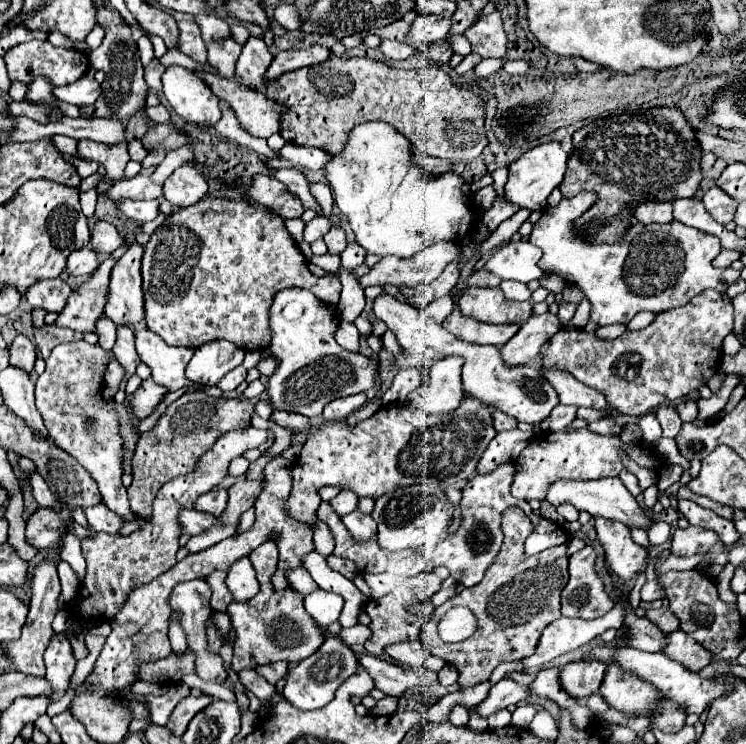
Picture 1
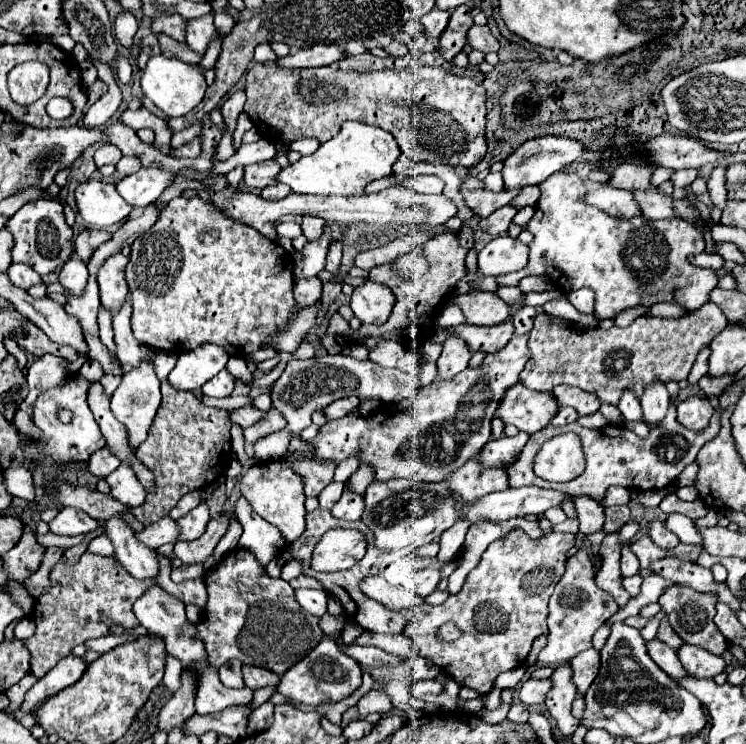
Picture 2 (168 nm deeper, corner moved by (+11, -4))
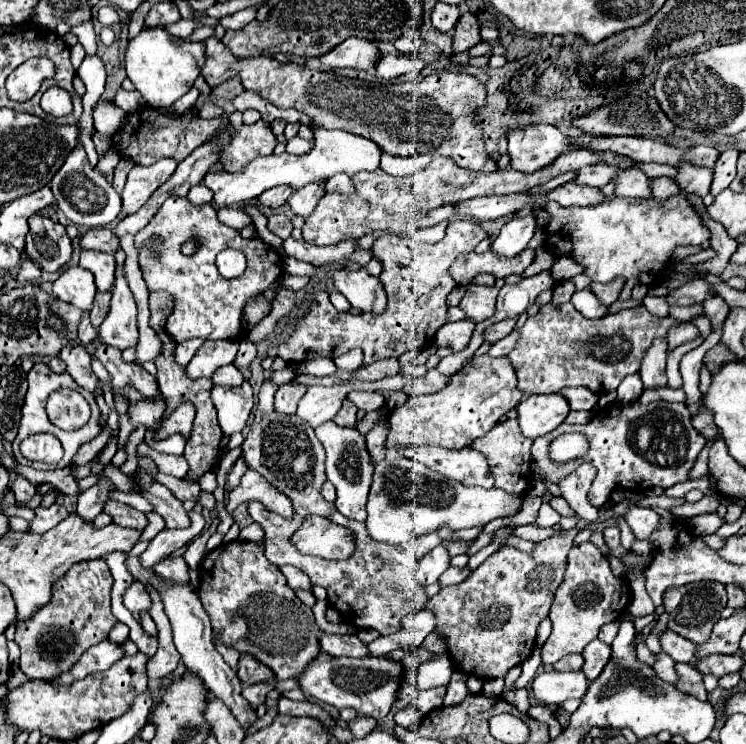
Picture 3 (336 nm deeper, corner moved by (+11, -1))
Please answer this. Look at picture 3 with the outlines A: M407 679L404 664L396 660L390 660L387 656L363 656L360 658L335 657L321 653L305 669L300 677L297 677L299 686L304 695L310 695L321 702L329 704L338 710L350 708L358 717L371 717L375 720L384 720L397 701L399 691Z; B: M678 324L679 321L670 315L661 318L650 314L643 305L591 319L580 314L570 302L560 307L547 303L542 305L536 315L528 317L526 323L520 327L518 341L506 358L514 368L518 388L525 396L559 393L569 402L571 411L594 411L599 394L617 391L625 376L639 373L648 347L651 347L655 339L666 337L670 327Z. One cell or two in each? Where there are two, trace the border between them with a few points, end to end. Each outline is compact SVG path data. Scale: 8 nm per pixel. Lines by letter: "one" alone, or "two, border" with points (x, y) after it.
A: one
B: two, border (558, 392), (567, 386), (583, 386), (591, 389), (598, 395)

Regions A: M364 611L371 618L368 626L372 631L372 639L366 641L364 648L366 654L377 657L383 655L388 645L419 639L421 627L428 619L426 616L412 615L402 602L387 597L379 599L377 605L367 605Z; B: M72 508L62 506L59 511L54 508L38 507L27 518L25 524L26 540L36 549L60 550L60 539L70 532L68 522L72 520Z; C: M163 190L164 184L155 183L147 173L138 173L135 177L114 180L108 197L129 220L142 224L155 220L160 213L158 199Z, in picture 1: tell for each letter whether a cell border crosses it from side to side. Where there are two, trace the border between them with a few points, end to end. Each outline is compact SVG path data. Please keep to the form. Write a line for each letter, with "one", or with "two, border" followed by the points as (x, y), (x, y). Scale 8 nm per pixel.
A: one
B: one
C: two, border (157, 200), (124, 197), (114, 202)

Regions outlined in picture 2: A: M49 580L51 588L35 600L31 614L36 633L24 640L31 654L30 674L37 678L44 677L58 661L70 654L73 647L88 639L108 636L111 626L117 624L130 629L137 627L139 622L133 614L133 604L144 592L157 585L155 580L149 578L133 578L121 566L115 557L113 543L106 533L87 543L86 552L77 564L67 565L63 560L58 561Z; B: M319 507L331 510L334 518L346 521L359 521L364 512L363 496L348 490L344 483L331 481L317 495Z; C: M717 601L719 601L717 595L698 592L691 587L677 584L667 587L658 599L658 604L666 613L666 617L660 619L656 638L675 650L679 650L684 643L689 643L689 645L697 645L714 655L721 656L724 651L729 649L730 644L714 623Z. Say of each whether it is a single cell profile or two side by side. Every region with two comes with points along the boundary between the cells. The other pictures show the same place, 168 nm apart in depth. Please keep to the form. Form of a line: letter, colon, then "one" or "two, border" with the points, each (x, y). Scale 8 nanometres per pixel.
A: two, border (86, 552), (100, 554), (114, 556)
B: two, border (346, 487), (339, 498), (331, 509)
C: two, border (666, 616), (671, 628), (684, 642)

